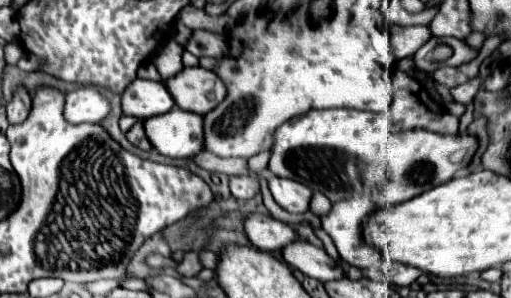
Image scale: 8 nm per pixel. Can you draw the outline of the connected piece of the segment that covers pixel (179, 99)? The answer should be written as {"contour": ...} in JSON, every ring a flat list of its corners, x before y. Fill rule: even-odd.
{"contour":[[185,67,183,73,177,73,171,81,165,83,169,93,175,97,179,109,205,115,219,101,227,97,227,89,215,71,203,67]]}

